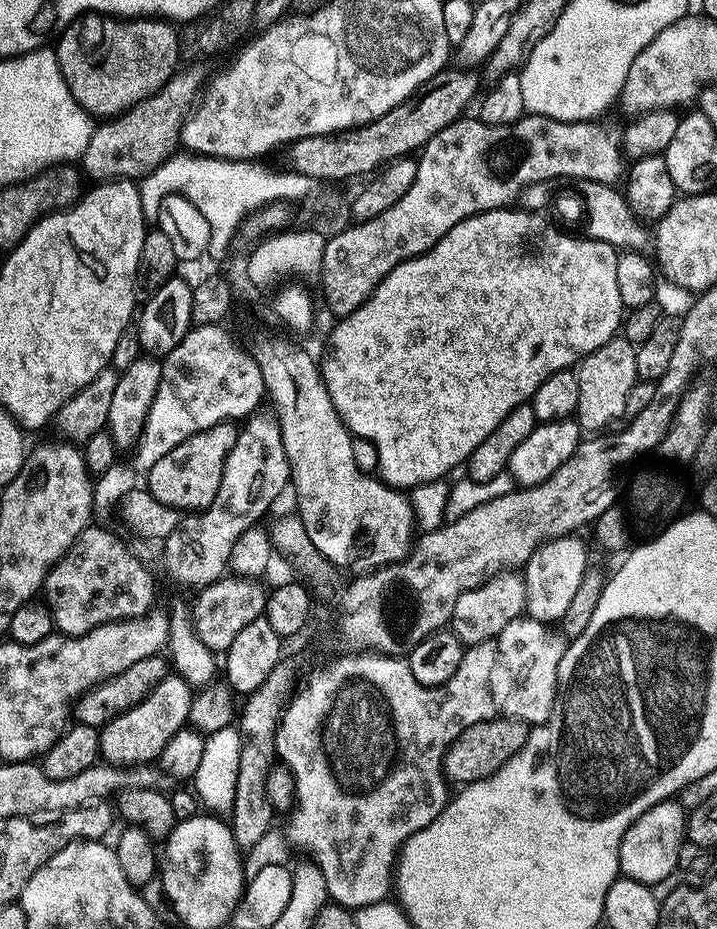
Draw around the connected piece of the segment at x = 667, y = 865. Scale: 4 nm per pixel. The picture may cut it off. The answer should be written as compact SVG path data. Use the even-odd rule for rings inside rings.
M675 799L656 804L642 818L638 818L622 834L622 846L618 850L620 876L626 880L657 886L671 872L677 871L678 850L686 840L686 812L676 805Z

